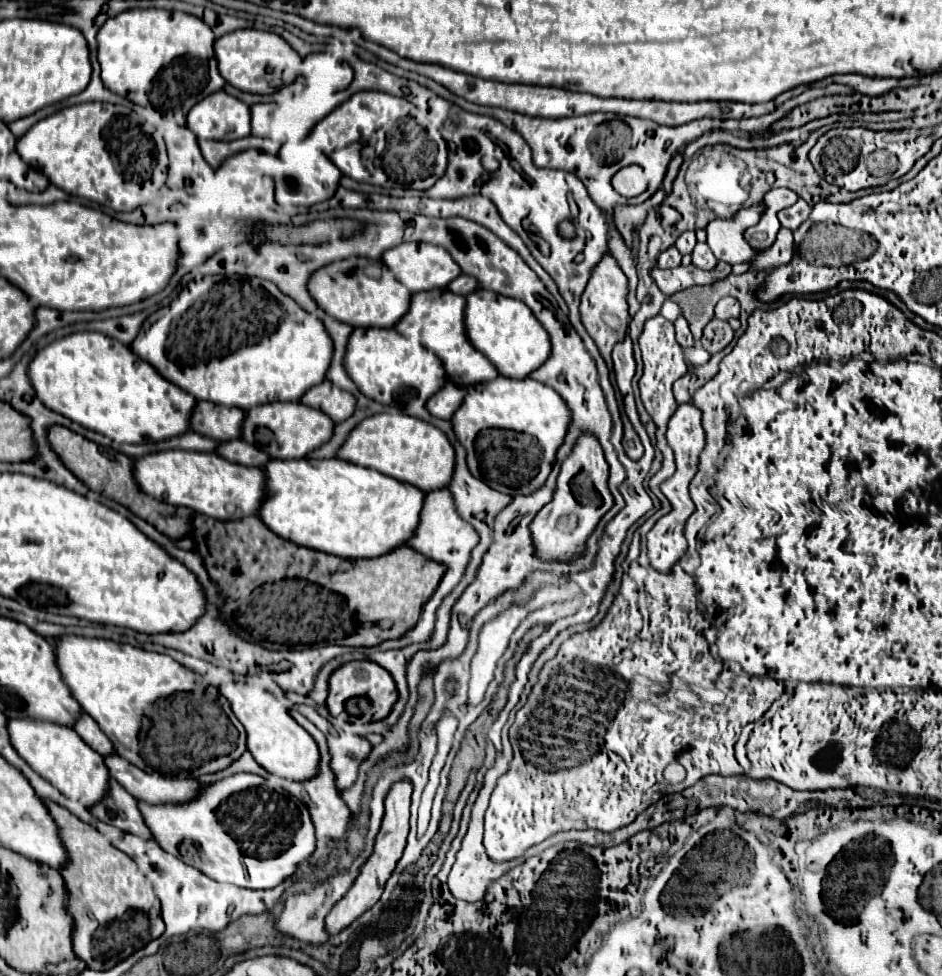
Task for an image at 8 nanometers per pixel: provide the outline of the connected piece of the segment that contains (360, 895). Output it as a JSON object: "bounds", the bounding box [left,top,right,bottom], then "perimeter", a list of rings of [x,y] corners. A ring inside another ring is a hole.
{"bounds":[325,781,411,935],"perimeter":[[[405,781],[395,783],[395,787],[389,791],[389,795],[385,799],[385,817],[383,817],[381,831],[377,835],[375,853],[361,867],[359,877],[355,879],[353,887],[343,897],[343,901],[339,901],[339,905],[335,905],[331,909],[331,913],[325,917],[325,931],[329,935],[341,933],[345,927],[349,927],[357,917],[361,917],[367,909],[371,909],[379,901],[383,887],[385,887],[387,879],[391,877],[391,873],[393,873],[393,869],[395,869],[395,865],[401,859],[403,849],[405,849],[405,841],[407,841],[407,835],[409,835],[409,803],[411,803],[411,785],[405,783]]]}

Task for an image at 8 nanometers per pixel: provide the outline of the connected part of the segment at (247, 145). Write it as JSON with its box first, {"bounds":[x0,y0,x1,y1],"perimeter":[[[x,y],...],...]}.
{"bounds":[201,135,281,167],"perimeter":[[[253,135],[237,139],[237,141],[229,141],[229,143],[223,143],[223,141],[201,141],[203,157],[205,157],[205,161],[211,167],[219,167],[227,157],[231,157],[235,153],[241,153],[245,149],[261,149],[261,151],[267,151],[267,153],[277,153],[279,147],[281,145],[271,141],[271,139],[261,139],[261,137],[253,137]]]}

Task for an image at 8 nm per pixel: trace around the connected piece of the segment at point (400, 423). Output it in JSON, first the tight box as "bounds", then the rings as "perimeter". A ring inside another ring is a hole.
{"bounds":[337,411,455,493],"perimeter":[[[402,411],[395,415],[379,413],[363,419],[359,427],[349,433],[337,457],[411,483],[425,493],[449,485],[455,469],[455,449],[449,439],[435,425]]]}

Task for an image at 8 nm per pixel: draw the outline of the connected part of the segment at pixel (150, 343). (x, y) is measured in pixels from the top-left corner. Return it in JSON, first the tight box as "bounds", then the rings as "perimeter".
{"bounds":[131,275,333,411],"perimeter":[[[197,275],[169,307],[159,309],[155,317],[143,323],[131,349],[197,401],[235,405],[247,411],[274,401],[299,401],[307,389],[319,385],[331,365],[333,341],[317,315],[301,309],[271,281]]]}

